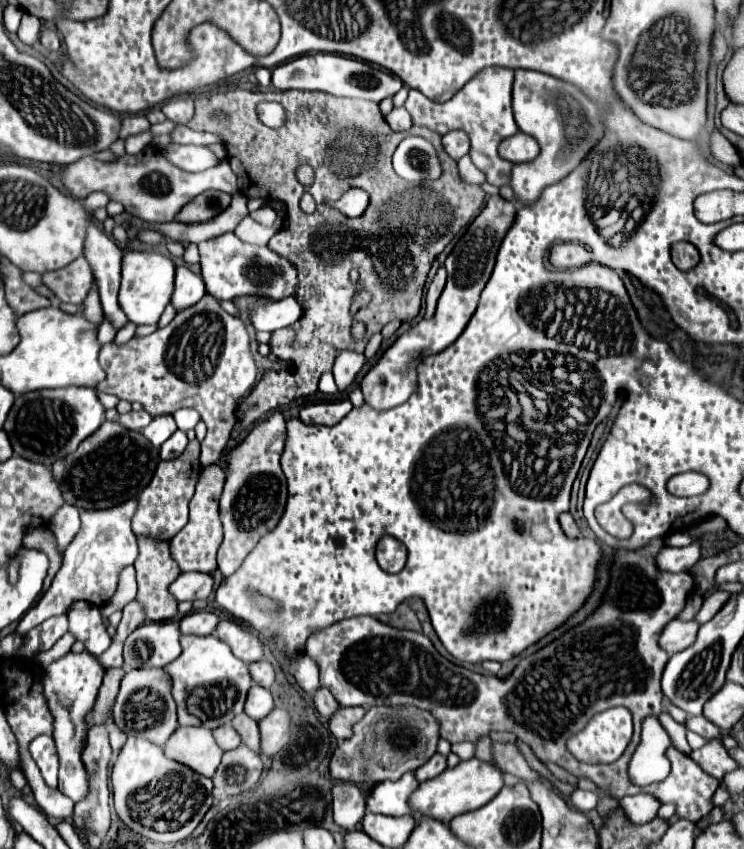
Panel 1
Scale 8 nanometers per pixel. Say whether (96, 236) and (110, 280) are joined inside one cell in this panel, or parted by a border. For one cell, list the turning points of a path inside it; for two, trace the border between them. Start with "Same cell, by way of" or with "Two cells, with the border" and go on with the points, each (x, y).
Same cell, by way of (113, 267)

